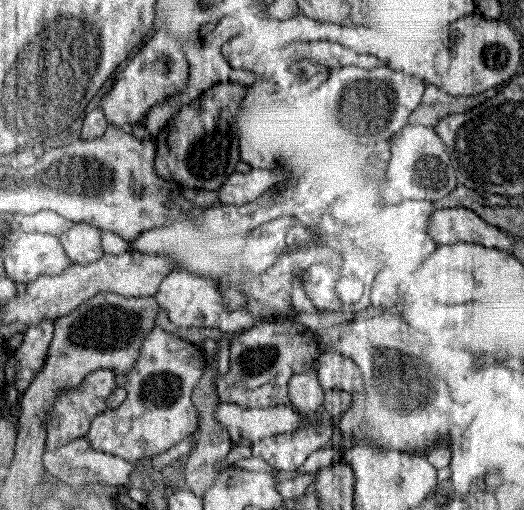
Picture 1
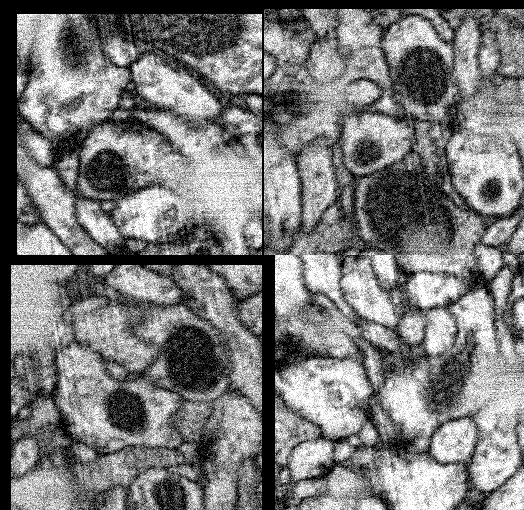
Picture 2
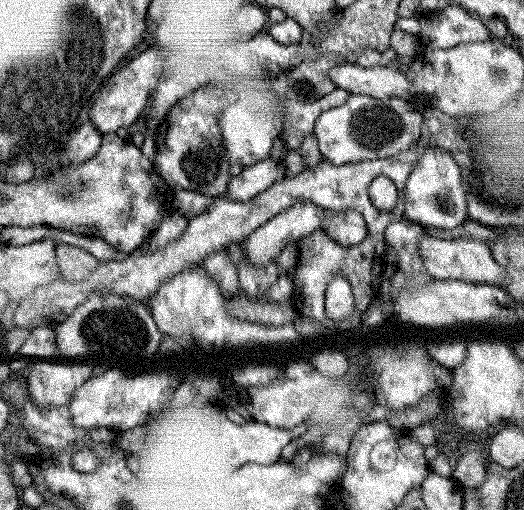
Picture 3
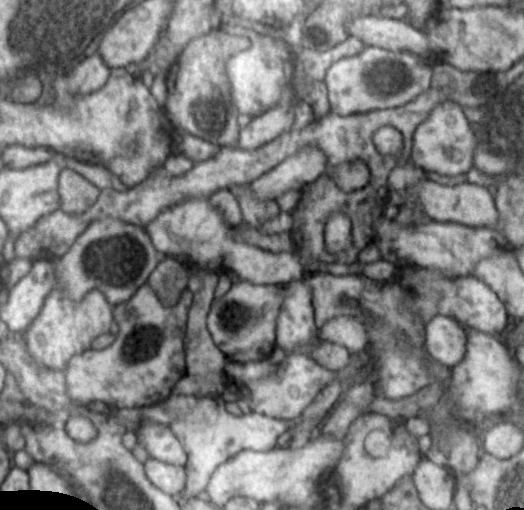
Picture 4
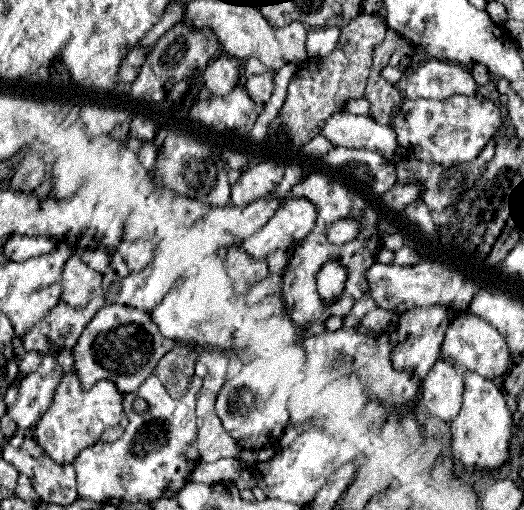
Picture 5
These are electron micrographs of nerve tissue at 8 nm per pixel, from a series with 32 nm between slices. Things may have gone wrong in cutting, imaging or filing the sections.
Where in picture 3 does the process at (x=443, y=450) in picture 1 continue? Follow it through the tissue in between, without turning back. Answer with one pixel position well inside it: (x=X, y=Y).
(x=427, y=435)

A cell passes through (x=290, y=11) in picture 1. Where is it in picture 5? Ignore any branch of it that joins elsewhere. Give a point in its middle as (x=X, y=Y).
(x=261, y=88)

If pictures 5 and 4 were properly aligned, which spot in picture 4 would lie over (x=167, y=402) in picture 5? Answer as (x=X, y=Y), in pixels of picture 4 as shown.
(x=158, y=313)

